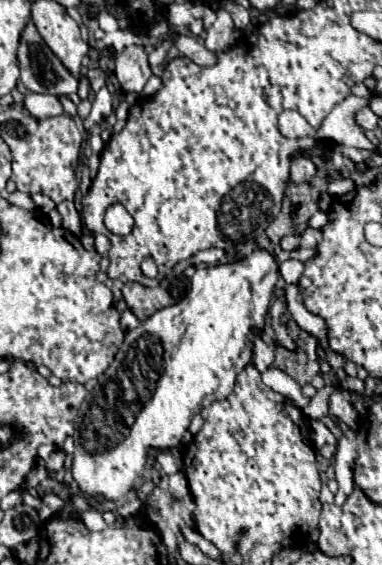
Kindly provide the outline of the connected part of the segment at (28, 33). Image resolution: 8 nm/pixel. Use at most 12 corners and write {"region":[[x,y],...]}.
{"region":[[31,24],[17,50],[27,90],[71,96],[77,80]]}

